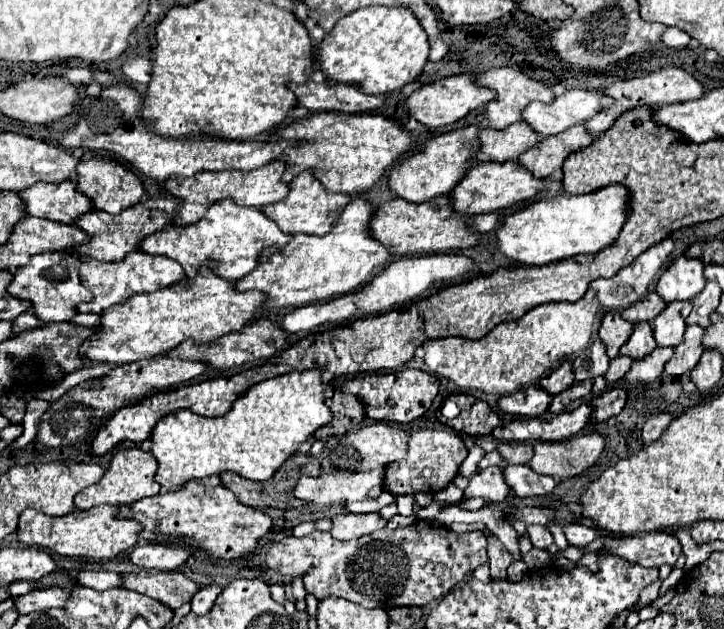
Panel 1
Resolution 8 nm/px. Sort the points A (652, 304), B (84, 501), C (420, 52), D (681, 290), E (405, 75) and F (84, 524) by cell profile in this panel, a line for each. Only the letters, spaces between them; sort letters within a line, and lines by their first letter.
A
B
C E
D
F

